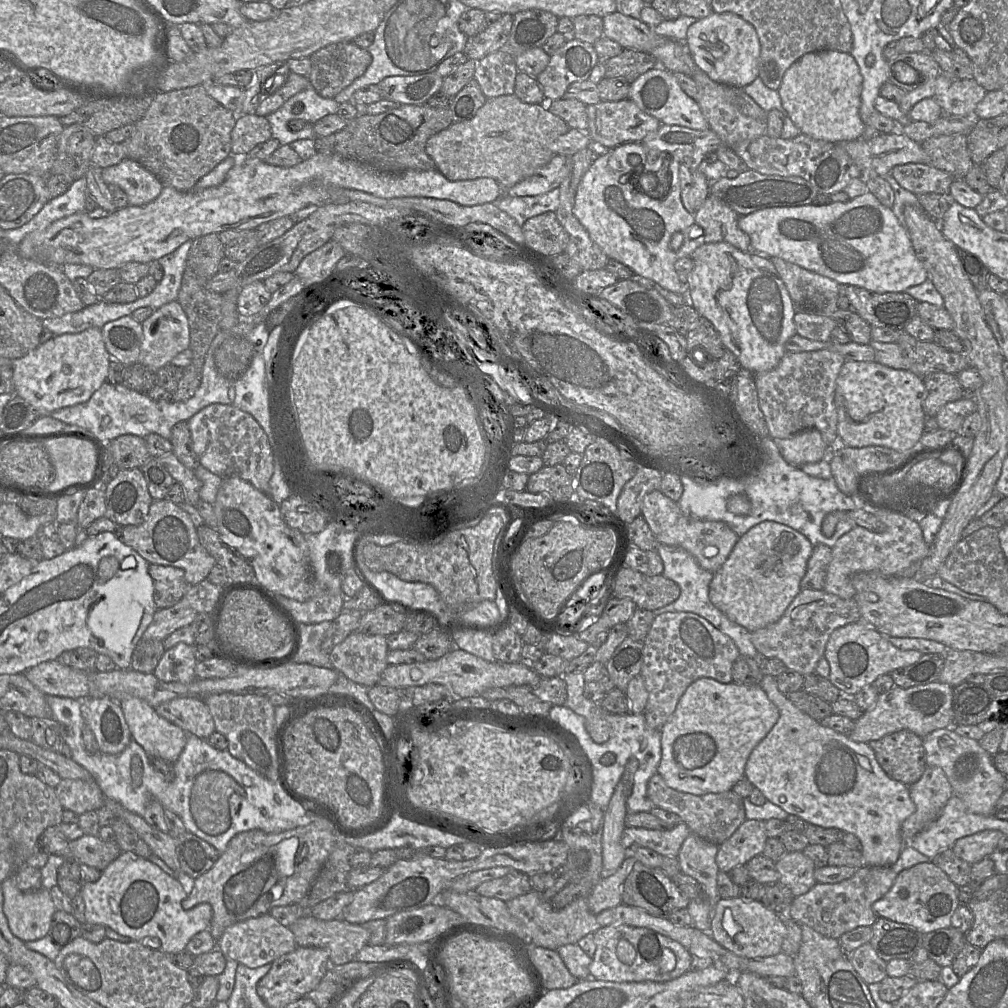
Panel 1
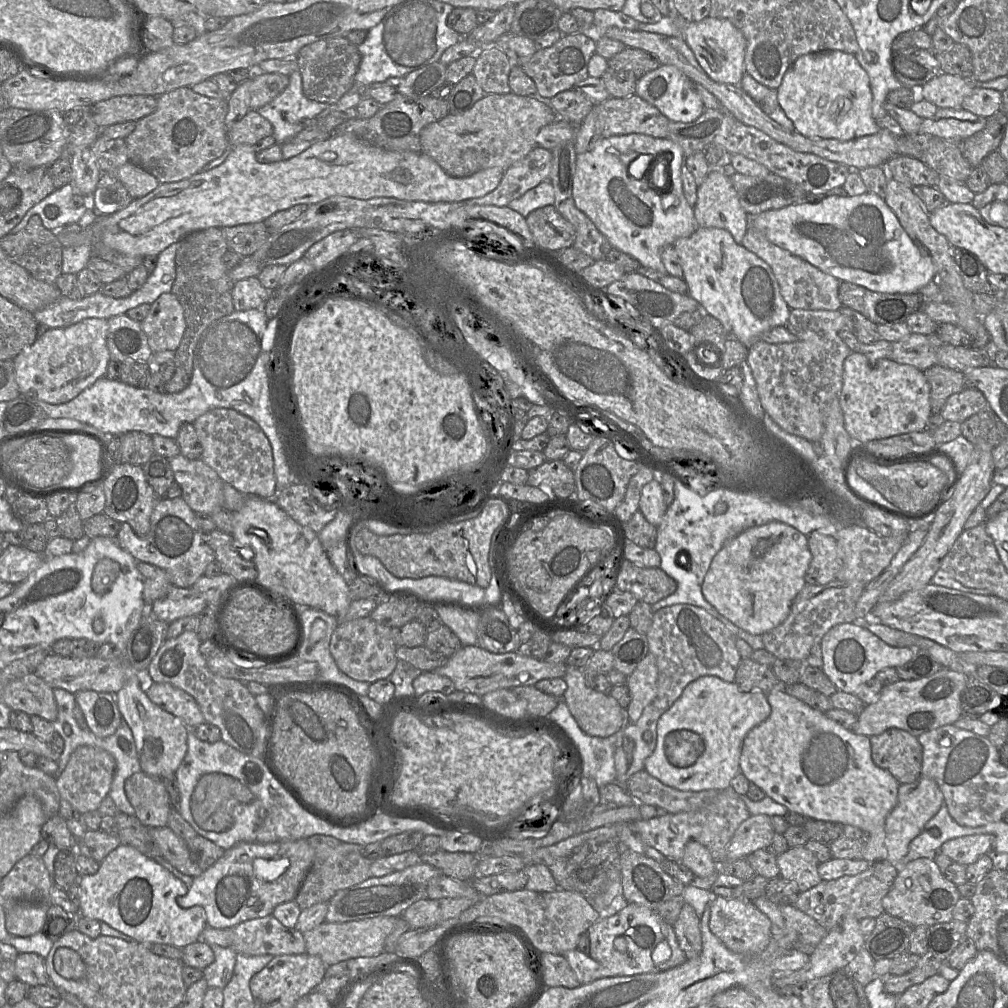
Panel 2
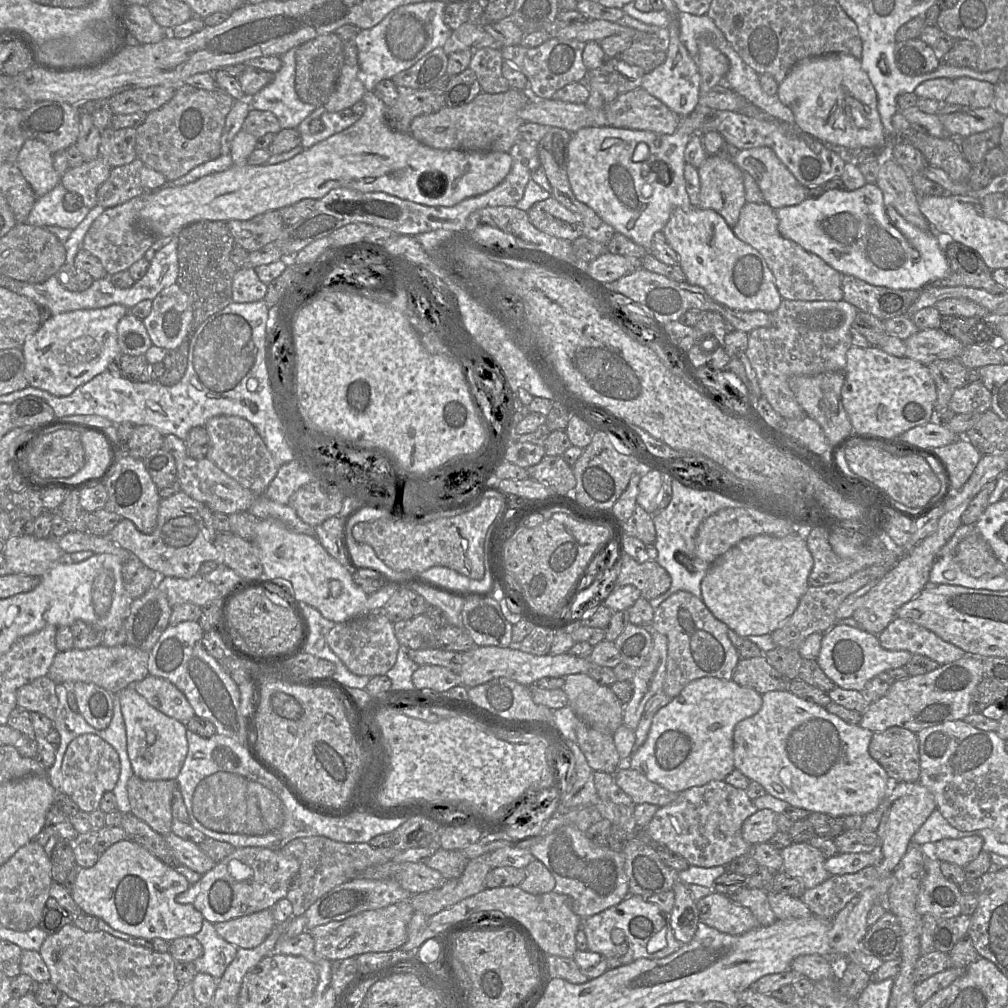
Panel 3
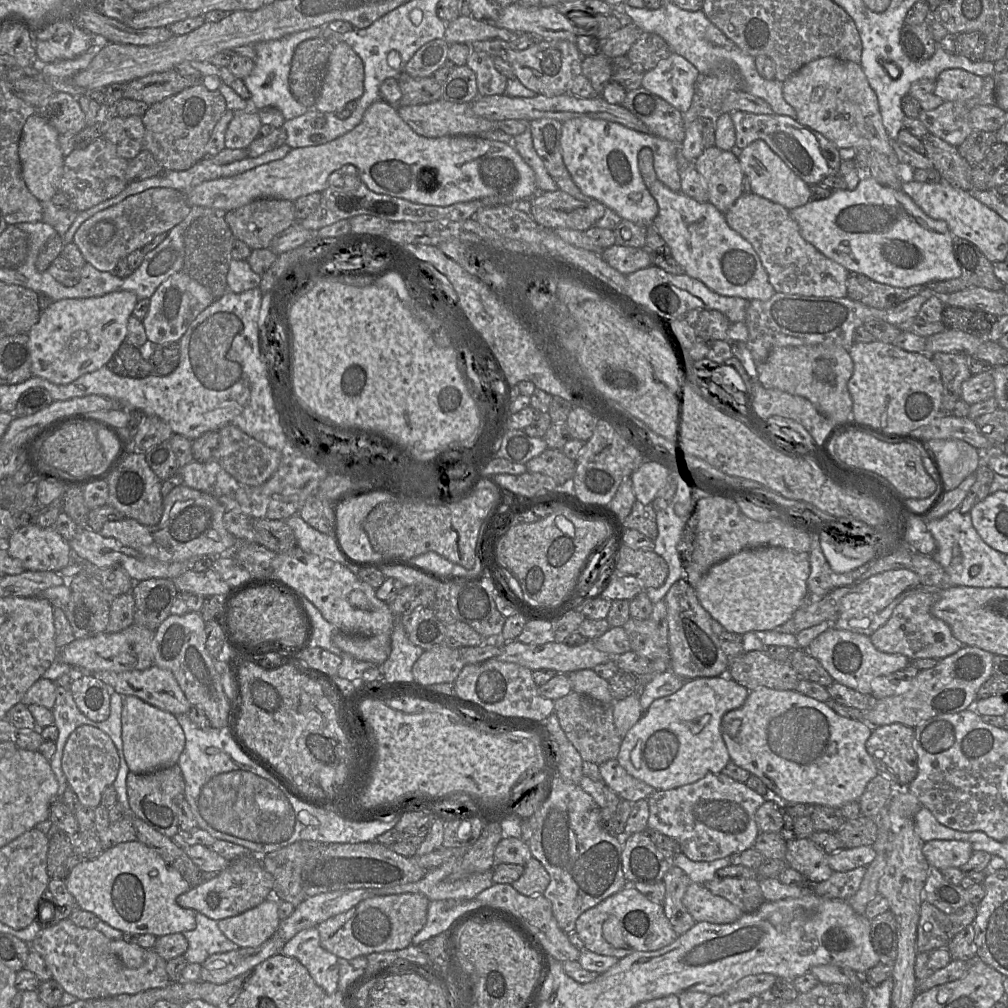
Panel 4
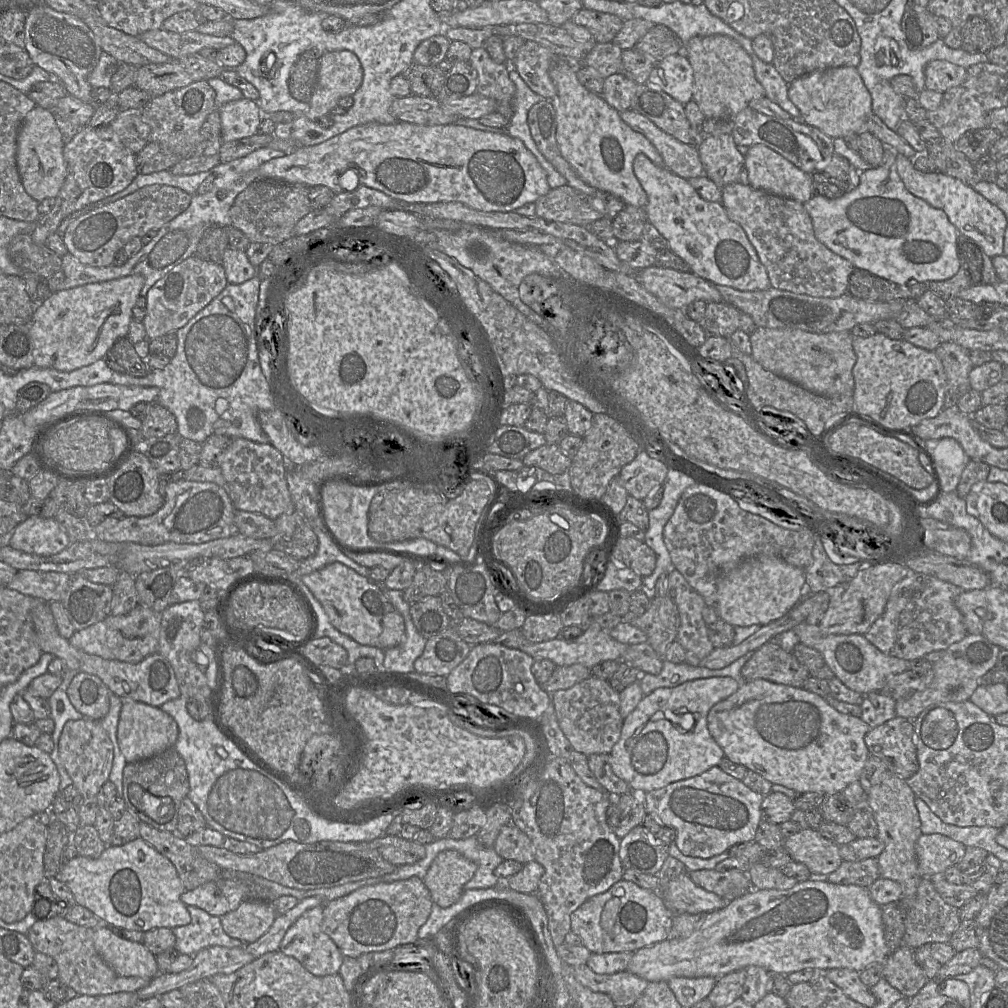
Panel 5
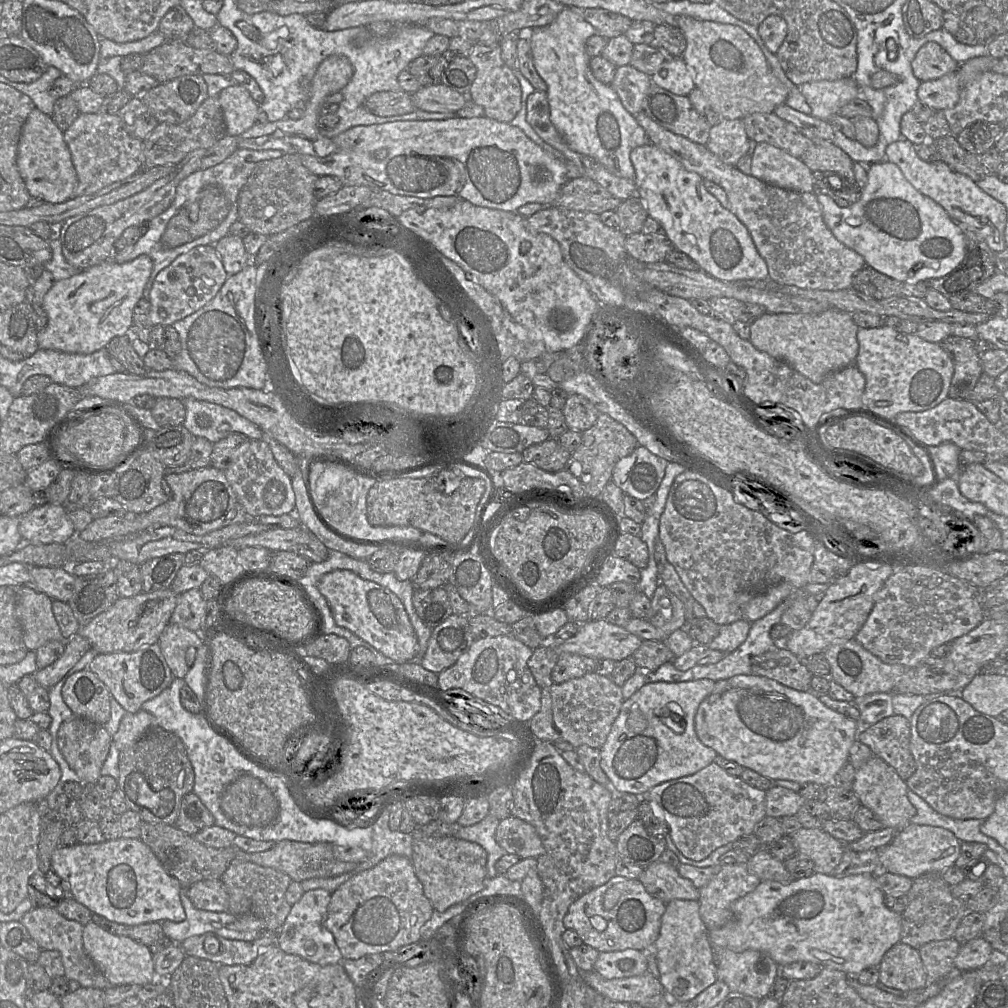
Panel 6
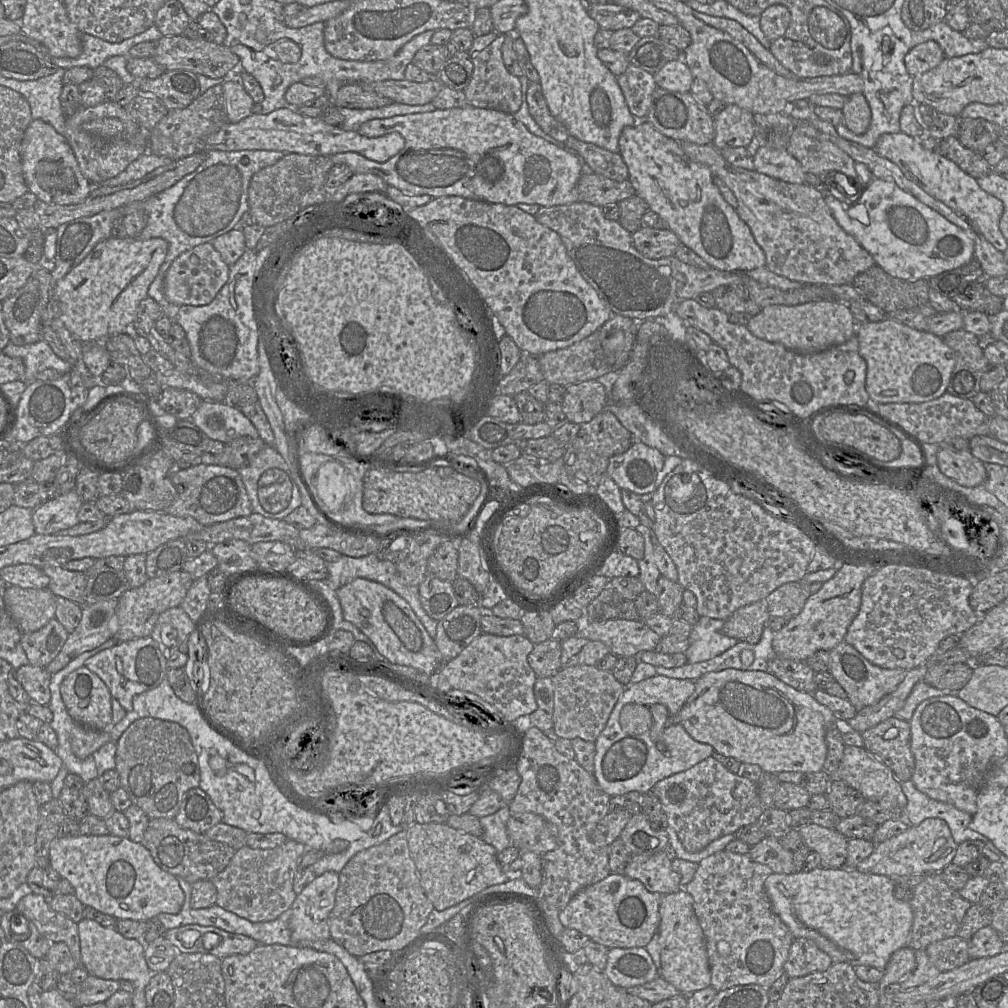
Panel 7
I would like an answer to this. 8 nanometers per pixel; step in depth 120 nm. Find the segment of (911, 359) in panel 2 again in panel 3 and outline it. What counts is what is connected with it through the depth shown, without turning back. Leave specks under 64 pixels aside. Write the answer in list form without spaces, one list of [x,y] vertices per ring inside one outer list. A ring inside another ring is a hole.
[[[940,328],[919,330],[906,340],[906,357],[929,365],[935,360],[957,359],[964,345]]]

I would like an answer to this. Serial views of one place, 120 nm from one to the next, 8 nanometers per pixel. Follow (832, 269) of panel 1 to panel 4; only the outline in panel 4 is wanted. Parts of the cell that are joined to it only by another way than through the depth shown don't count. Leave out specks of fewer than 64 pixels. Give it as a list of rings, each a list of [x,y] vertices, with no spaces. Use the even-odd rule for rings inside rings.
[[[863,174],[854,190],[836,190],[828,198],[811,200],[807,204],[790,210],[792,218],[797,222],[802,237],[828,258],[844,266],[848,271],[863,274],[872,280],[894,287],[907,288],[913,285],[926,285],[933,281],[956,279],[961,275],[961,268],[953,253],[953,235],[944,220],[928,216],[902,189],[895,189],[880,184],[868,174]]]

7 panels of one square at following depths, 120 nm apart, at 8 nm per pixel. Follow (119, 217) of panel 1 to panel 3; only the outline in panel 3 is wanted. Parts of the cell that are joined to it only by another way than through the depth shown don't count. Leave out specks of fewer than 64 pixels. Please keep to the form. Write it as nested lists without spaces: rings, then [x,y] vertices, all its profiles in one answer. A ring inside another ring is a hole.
[[[365,91],[362,101],[366,109],[355,124],[303,150],[293,158],[273,165],[248,164],[248,157],[256,149],[257,138],[240,130],[231,143],[229,155],[233,164],[228,170],[204,176],[183,186],[162,187],[154,192],[147,192],[147,203],[137,213],[136,227],[156,238],[173,237],[187,225],[198,221],[250,220],[257,215],[279,210],[303,199],[319,200],[336,188],[383,192],[425,206],[452,207],[467,198],[494,189],[512,169],[512,157],[509,152],[439,150],[428,147],[410,133],[399,133],[388,126],[387,106],[374,92]]]

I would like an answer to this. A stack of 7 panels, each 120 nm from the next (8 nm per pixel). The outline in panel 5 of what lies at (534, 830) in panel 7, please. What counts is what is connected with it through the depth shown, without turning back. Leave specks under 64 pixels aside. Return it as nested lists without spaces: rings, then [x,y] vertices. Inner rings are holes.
[[[513,823],[501,828],[493,849],[503,860],[515,860],[523,865],[535,860],[530,838]]]

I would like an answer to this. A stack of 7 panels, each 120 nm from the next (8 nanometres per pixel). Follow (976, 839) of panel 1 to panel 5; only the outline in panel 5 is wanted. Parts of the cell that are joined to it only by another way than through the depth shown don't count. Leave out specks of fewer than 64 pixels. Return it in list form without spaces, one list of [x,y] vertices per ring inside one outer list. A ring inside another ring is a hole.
[[[922,834],[917,840],[916,856],[922,877],[943,875],[952,866],[957,866],[965,855],[966,847],[942,834]]]

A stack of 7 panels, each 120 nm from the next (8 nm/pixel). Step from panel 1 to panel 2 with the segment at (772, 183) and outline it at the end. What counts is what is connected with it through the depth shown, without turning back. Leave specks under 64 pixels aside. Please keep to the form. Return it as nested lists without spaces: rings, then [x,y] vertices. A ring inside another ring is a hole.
[[[737,172],[731,180],[741,206],[750,217],[768,210],[806,202],[808,192],[774,173],[765,177],[753,177]]]

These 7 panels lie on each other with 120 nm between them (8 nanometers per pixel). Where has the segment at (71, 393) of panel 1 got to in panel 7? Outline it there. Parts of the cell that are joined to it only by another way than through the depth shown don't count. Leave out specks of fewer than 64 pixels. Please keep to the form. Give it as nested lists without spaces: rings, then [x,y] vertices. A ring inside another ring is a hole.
[[[109,238],[55,284],[58,316],[66,329],[82,343],[106,340],[125,333],[136,318],[140,303],[166,258],[168,243],[162,238]]]

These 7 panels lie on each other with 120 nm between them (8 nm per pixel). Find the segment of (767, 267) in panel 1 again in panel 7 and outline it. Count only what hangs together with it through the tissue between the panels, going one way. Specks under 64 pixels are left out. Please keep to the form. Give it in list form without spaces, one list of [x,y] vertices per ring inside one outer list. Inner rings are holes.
[[[639,120],[635,125],[627,126],[621,131],[618,146],[619,153],[627,165],[629,172],[628,179],[635,190],[635,195],[643,199],[647,203],[648,209],[658,214],[666,222],[667,228],[678,236],[682,244],[693,250],[698,256],[706,261],[711,268],[723,271],[749,271],[766,265],[766,256],[764,251],[756,243],[749,226],[739,217],[736,209],[724,200],[718,187],[714,183],[714,176],[709,168],[689,159],[681,148],[680,142],[664,136],[648,121]]]

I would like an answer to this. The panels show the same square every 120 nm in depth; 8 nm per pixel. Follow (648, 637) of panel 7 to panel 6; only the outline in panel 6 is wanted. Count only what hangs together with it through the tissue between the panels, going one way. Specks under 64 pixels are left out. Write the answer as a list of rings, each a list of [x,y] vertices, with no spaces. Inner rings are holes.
[[[599,619],[581,623],[575,635],[553,645],[558,655],[568,652],[616,662],[632,657],[642,641],[623,626],[612,624],[606,619]]]

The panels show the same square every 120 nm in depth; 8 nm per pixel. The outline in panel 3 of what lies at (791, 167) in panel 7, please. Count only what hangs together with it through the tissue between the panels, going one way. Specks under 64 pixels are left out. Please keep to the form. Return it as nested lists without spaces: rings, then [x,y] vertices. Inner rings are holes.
[[[769,147],[741,150],[732,159],[758,184],[764,201],[773,209],[794,206],[807,199],[804,187]]]

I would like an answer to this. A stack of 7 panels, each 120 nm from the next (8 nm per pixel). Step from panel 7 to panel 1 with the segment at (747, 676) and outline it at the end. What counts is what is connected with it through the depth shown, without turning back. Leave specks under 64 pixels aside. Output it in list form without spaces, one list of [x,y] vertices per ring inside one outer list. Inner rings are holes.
[[[763,675],[760,685],[777,706],[779,719],[769,733],[754,747],[745,765],[745,777],[766,799],[808,823],[824,828],[837,828],[854,834],[862,844],[863,866],[892,866],[897,861],[904,842],[902,823],[915,811],[908,786],[890,778],[878,764],[867,743],[854,742],[849,737],[823,726],[796,707],[777,685],[776,678]]]

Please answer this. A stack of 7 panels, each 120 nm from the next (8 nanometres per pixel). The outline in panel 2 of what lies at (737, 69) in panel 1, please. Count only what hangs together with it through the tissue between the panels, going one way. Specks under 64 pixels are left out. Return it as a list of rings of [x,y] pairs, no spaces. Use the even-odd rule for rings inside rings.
[[[707,17],[700,22],[689,22],[684,39],[693,51],[697,62],[714,81],[739,85],[745,72],[746,39],[729,20]]]

